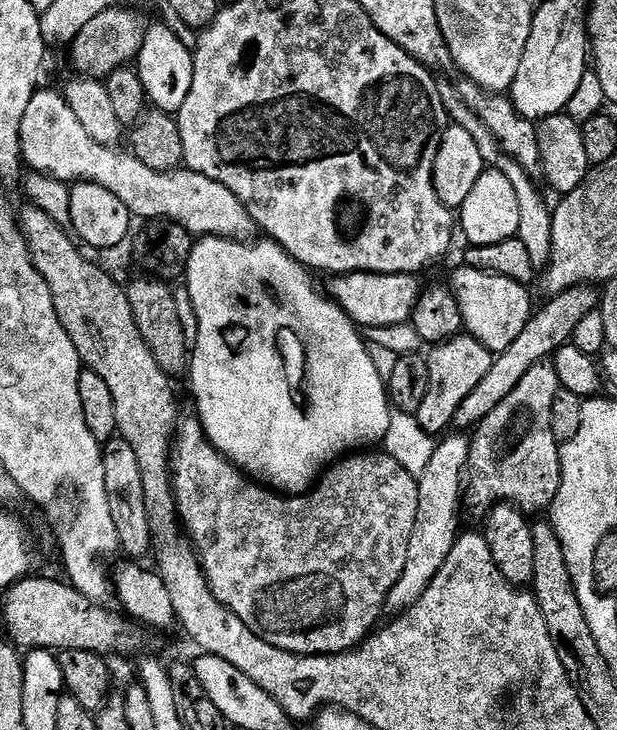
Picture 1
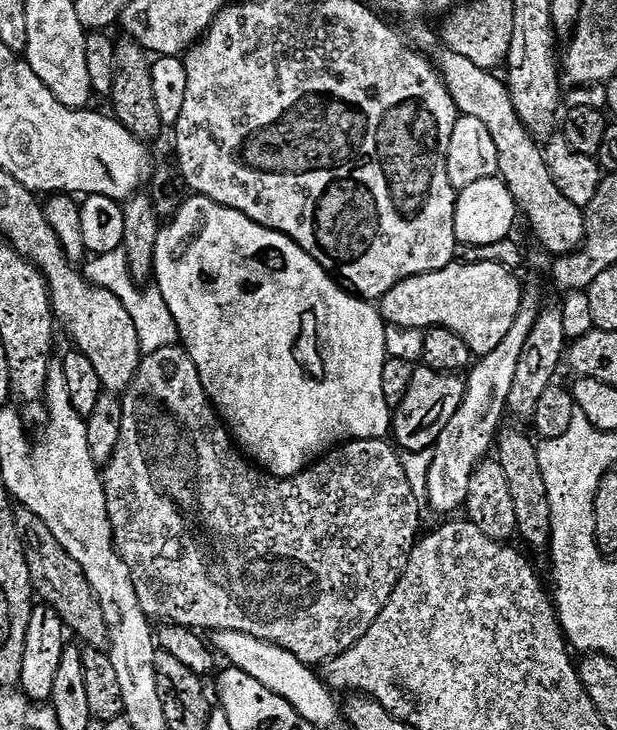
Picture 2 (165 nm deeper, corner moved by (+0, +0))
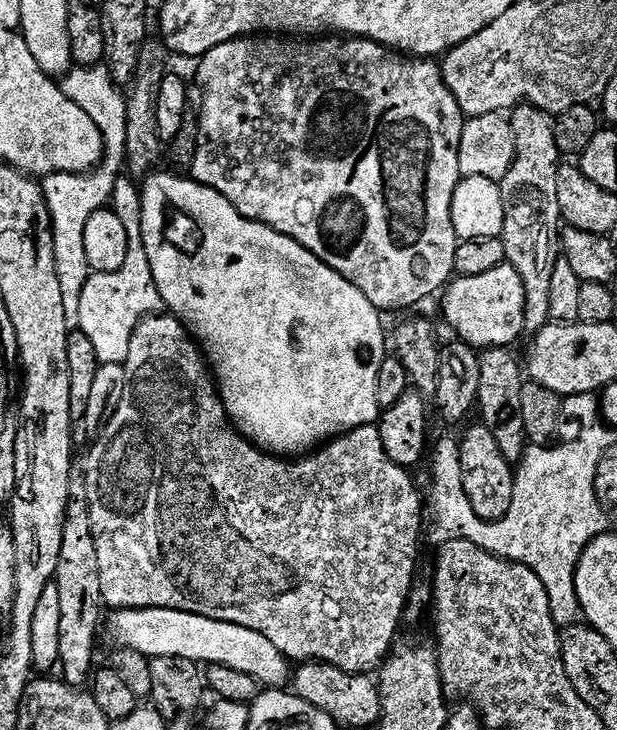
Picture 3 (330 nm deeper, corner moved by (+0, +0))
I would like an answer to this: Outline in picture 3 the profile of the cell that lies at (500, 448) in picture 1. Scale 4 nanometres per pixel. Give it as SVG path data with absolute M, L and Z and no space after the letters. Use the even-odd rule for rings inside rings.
M523 103L511 109L510 123L514 134L514 162L498 182L504 207L504 221L498 239L504 247L504 260L518 270L518 278L522 278L526 290L524 331L535 334L550 322L552 271L557 262L558 233L562 228L558 206L562 154L556 145L553 117L541 108Z

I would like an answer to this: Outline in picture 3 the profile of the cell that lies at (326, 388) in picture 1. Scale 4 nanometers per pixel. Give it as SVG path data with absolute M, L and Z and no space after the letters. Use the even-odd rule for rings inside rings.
M153 171L139 189L142 242L146 258L149 259L150 270L153 272L153 280L158 294L161 295L163 307L188 329L189 336L196 341L201 353L206 357L211 375L218 385L220 401L224 403L224 413L228 415L233 428L262 452L281 458L296 458L319 449L325 442L335 440L350 430L376 424L382 415L378 402L378 370L386 359L386 332L384 336L384 324L380 321L381 309L375 308L366 298L366 294L358 290L358 286L342 278L342 274L326 266L318 257L310 254L310 250L306 250L289 236L238 214L238 210L234 210L234 206L222 194L194 179L173 174L171 171L160 171Z

